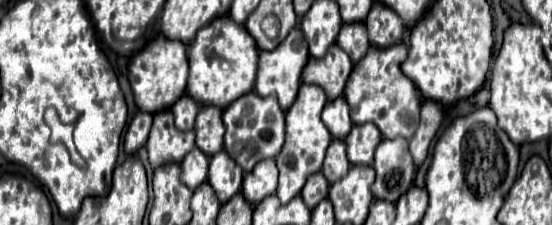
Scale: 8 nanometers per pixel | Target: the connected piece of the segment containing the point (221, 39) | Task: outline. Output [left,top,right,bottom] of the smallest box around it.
[188,16,260,108]

